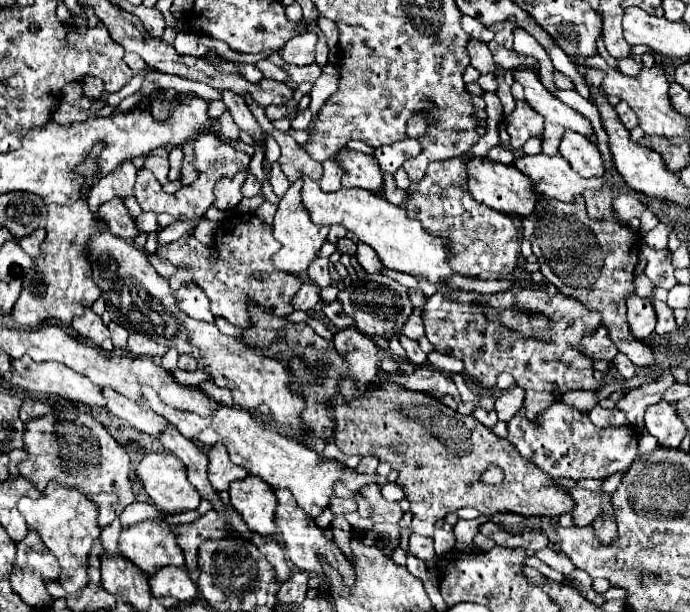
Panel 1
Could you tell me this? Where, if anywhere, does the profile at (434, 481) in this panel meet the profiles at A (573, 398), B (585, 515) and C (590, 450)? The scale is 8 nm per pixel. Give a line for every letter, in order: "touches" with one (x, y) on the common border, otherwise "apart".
A: apart
B: touches (572, 500)
C: touches (529, 460)

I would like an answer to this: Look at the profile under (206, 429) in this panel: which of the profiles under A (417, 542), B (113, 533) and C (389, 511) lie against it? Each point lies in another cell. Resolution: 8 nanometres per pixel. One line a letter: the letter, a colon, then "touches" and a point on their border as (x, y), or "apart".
A: apart
B: apart
C: touches (370, 482)

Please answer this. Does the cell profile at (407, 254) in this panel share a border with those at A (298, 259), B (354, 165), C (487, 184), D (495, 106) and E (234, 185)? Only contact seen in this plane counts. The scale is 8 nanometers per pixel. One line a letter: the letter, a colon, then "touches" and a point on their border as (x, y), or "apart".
A: touches (306, 210)
B: touches (359, 188)
C: apart
D: touches (431, 234)
E: apart

